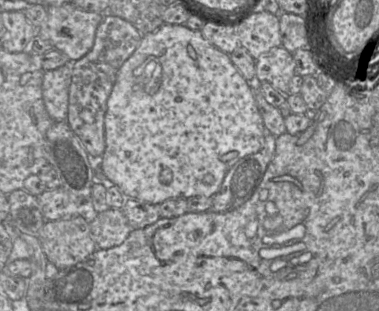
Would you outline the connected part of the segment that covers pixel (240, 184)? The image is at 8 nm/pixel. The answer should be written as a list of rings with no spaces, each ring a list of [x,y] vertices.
[[[265,131],[262,148],[244,157],[227,172],[220,190],[211,198],[210,211],[223,213],[243,207],[258,189],[275,152],[276,137]]]

